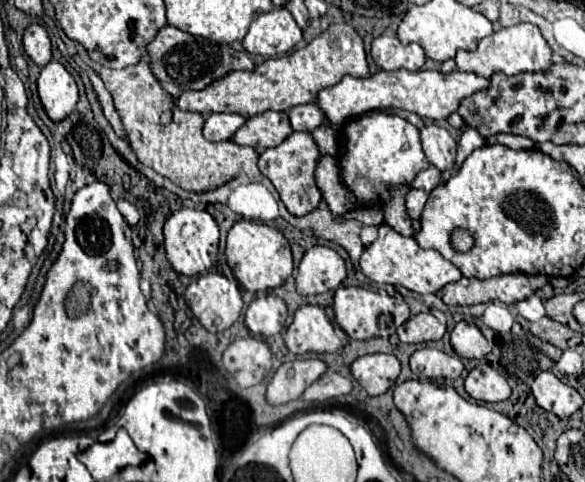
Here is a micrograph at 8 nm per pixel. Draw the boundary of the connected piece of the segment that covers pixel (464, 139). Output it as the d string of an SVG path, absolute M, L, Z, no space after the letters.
M464 128L462 134L460 134L460 140L458 140L458 154L456 154L454 166L442 174L442 182L448 182L448 180L460 170L462 162L464 162L476 148L480 148L480 146L484 146L484 144L486 144L486 138L484 138L484 136L480 136L474 128Z

